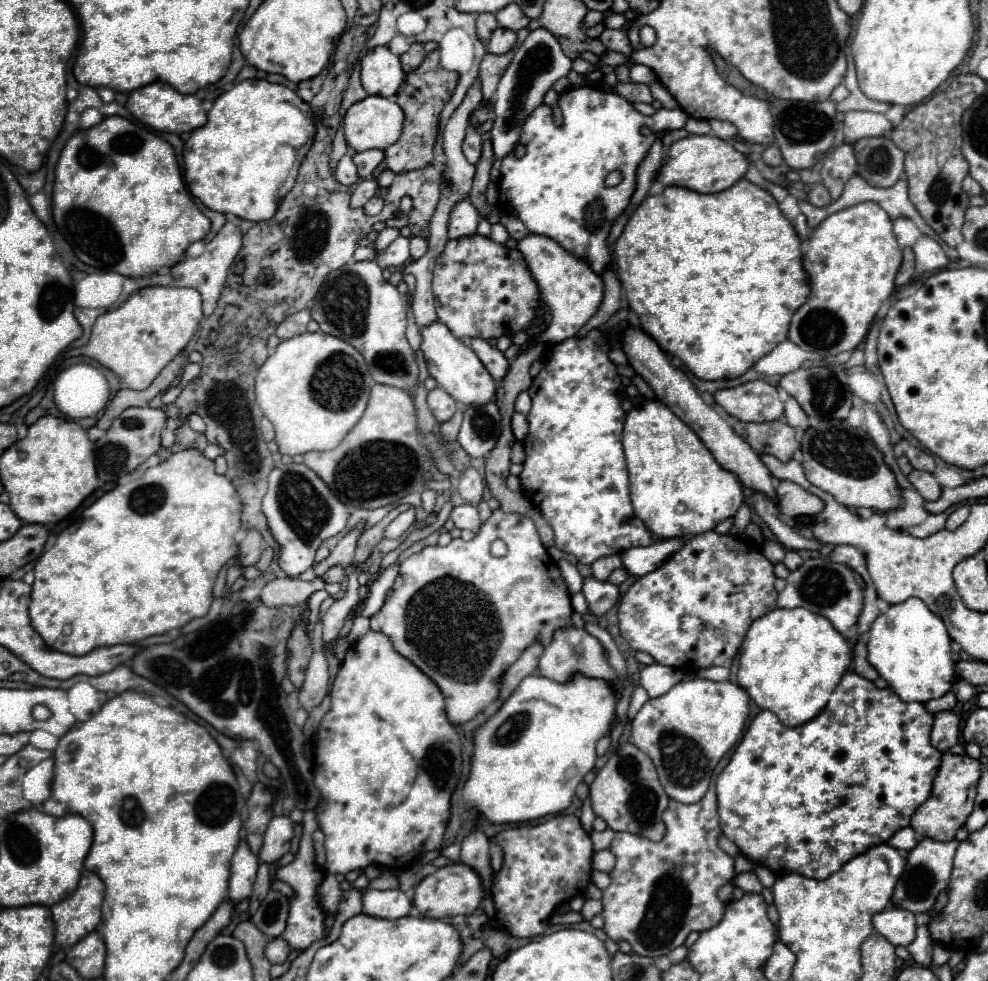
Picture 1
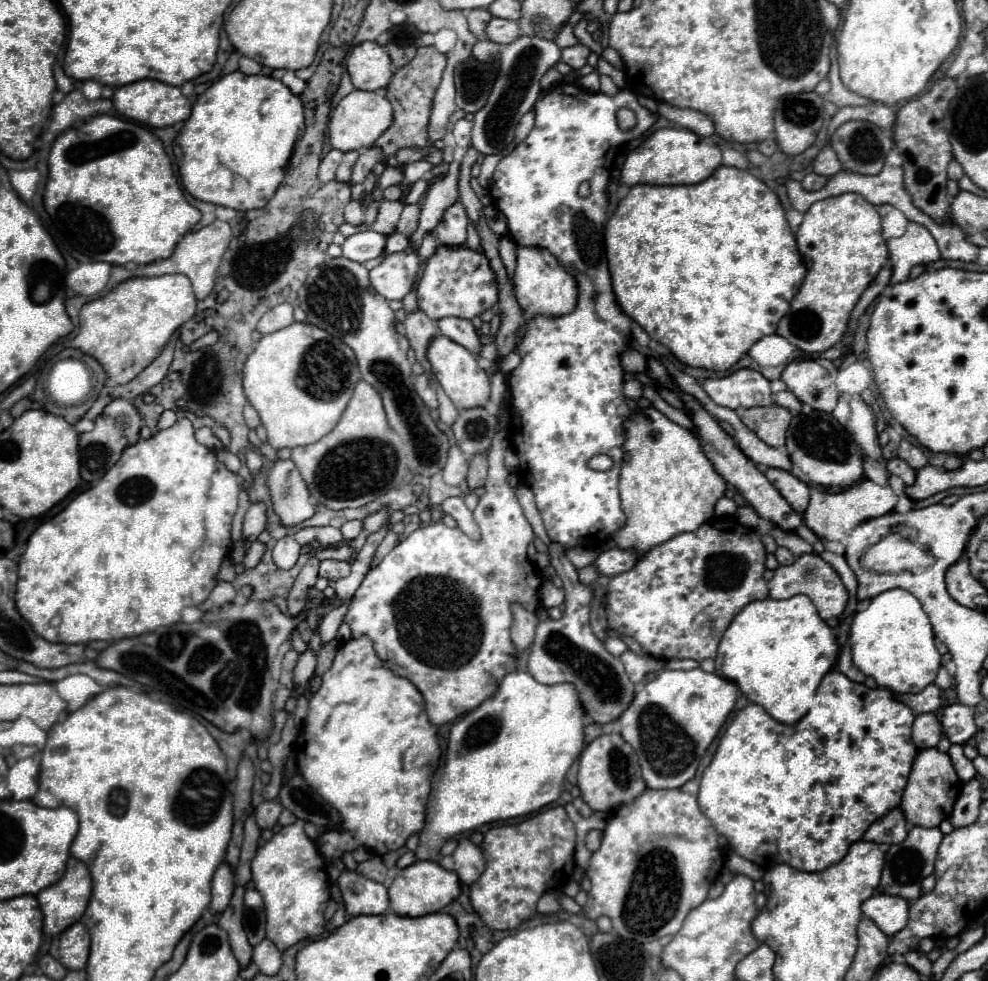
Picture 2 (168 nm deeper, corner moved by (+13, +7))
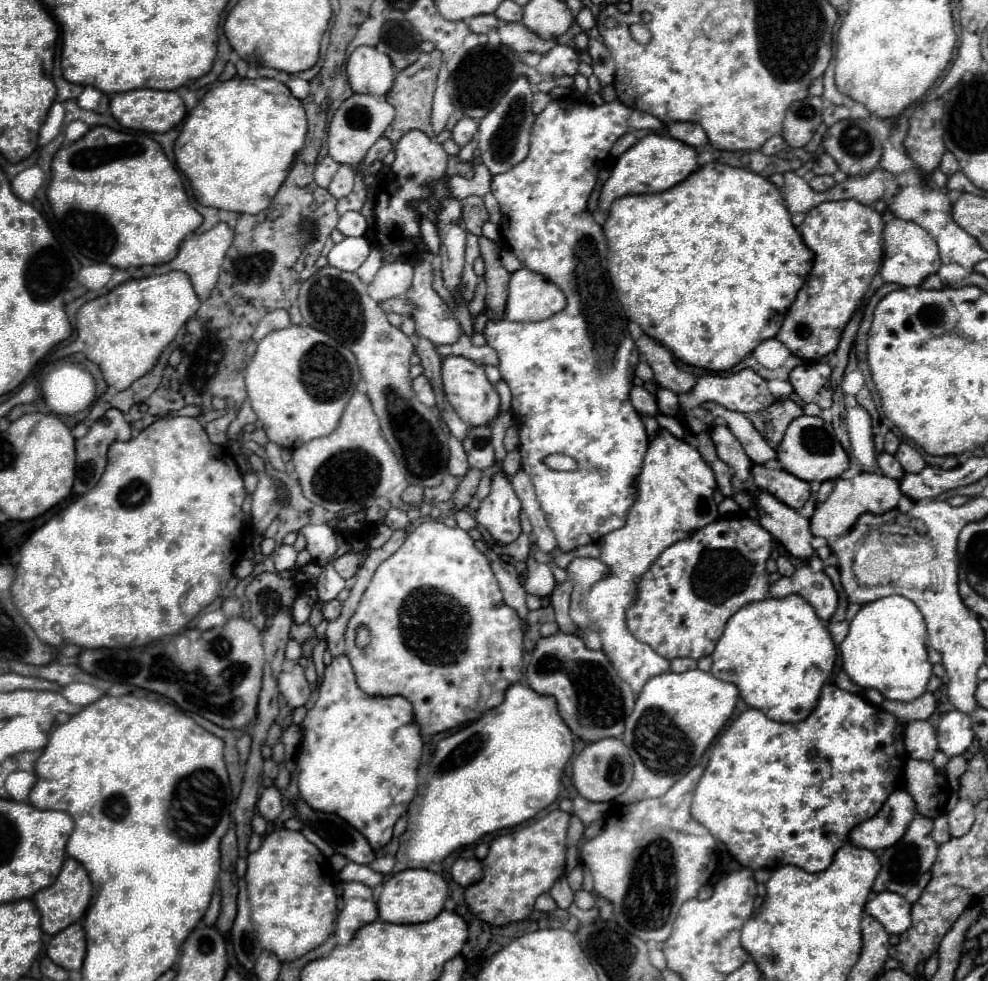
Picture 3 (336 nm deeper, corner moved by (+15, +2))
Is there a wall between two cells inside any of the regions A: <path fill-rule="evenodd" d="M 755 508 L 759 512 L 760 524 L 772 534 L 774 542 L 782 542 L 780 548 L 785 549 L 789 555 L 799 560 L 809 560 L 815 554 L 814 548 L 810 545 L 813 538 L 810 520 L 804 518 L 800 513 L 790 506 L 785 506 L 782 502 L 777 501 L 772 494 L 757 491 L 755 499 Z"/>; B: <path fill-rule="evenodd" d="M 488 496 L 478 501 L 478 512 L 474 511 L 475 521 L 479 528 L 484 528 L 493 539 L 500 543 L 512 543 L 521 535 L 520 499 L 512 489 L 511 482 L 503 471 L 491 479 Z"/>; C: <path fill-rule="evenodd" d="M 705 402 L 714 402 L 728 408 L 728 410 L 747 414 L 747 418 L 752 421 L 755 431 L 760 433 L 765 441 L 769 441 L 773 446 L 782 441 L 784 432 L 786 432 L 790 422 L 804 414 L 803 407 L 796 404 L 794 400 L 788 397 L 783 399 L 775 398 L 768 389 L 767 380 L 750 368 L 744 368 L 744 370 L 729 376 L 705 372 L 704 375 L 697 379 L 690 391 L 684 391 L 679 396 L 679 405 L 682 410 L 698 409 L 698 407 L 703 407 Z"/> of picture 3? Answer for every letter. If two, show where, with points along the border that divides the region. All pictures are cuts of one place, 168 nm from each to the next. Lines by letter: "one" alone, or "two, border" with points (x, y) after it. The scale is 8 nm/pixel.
A: one
B: one
C: two, border (777, 399), (770, 405), (758, 411), (750, 412), (747, 415)

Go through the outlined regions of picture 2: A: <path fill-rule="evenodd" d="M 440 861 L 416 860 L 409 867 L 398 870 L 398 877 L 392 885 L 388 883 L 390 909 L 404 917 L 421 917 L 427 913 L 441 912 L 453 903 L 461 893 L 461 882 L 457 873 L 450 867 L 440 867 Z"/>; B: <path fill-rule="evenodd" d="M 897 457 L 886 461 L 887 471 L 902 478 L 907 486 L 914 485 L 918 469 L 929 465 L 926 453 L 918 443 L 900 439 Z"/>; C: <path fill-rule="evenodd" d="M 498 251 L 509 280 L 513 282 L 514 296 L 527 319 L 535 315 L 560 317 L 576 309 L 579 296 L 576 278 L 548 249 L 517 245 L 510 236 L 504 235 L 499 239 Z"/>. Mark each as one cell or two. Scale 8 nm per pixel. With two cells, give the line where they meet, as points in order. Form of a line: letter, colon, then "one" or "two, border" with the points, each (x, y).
A: one
B: two, border (897, 456), (907, 463), (916, 470)
C: two, border (517, 245), (514, 249), (515, 267), (512, 273), (513, 281)

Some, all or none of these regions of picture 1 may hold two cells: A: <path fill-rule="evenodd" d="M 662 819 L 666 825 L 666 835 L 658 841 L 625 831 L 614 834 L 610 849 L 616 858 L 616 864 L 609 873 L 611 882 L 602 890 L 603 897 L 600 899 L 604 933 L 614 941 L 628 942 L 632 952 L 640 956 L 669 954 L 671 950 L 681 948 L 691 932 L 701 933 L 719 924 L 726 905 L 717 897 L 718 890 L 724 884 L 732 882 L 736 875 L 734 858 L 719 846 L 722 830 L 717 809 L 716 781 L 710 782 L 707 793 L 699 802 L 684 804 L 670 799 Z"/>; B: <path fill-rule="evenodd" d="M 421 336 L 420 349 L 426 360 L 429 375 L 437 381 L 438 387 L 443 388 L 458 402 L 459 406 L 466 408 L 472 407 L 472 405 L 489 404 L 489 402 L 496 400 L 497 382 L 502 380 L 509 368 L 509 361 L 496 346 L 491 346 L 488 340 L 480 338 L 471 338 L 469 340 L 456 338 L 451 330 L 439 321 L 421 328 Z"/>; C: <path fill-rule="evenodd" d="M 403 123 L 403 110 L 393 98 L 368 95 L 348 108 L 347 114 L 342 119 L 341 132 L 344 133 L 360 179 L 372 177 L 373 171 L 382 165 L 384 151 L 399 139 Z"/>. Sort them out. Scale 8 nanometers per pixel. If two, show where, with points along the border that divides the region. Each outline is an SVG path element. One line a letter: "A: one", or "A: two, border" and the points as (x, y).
A: one
B: two, border (469, 340), (472, 351), (485, 369), (497, 381)
C: two, border (383, 151), (371, 148), (351, 153)

